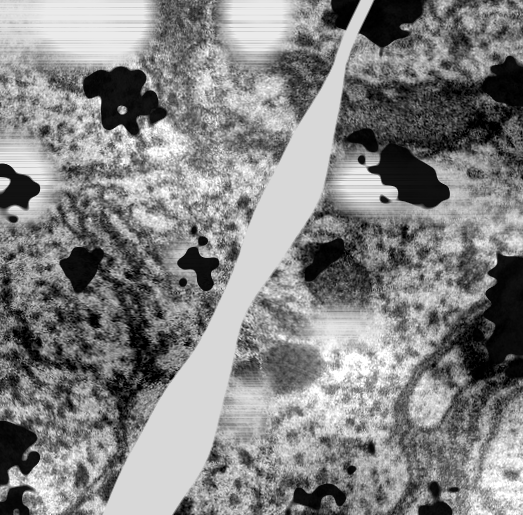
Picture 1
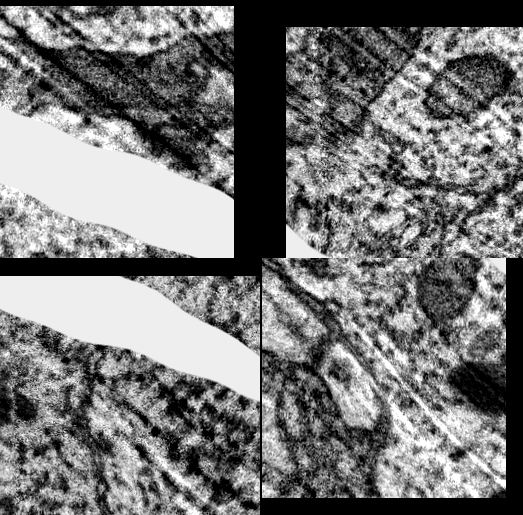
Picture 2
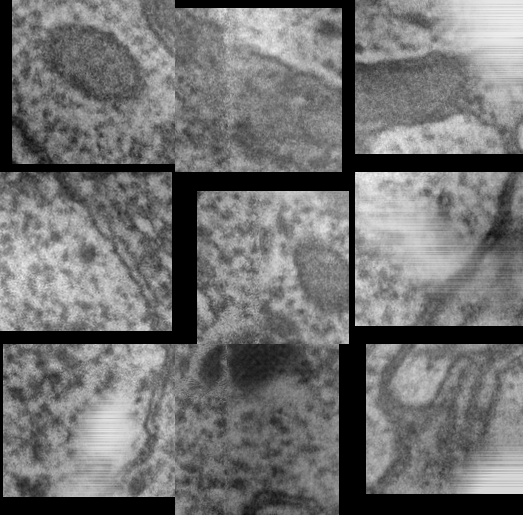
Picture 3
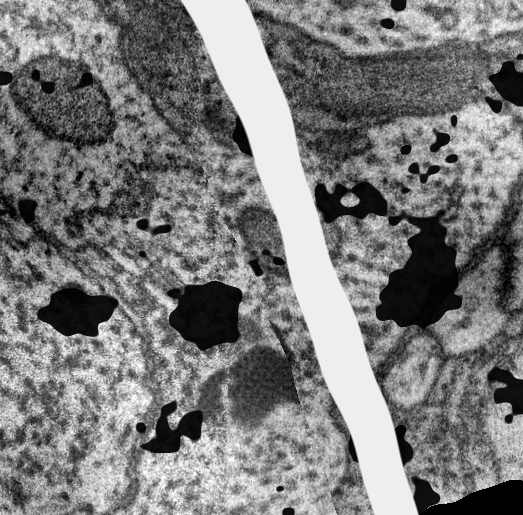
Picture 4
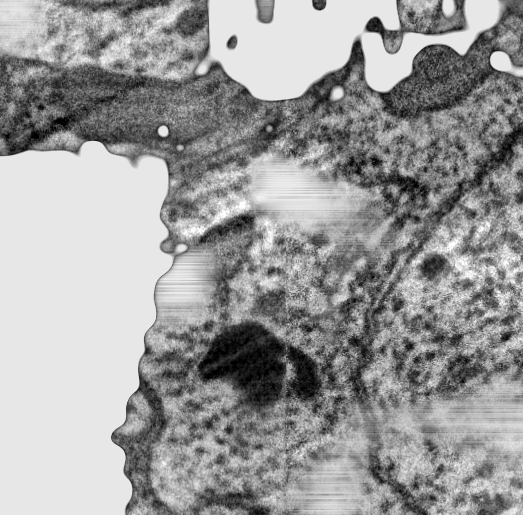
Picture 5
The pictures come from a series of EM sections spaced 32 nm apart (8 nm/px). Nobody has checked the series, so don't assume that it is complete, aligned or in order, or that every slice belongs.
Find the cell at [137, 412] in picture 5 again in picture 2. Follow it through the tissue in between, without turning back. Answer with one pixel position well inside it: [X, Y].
[358, 406]

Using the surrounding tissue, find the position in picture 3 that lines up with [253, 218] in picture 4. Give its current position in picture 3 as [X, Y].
[305, 247]

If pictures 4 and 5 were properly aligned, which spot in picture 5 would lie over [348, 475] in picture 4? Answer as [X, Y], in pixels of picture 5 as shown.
[146, 486]

